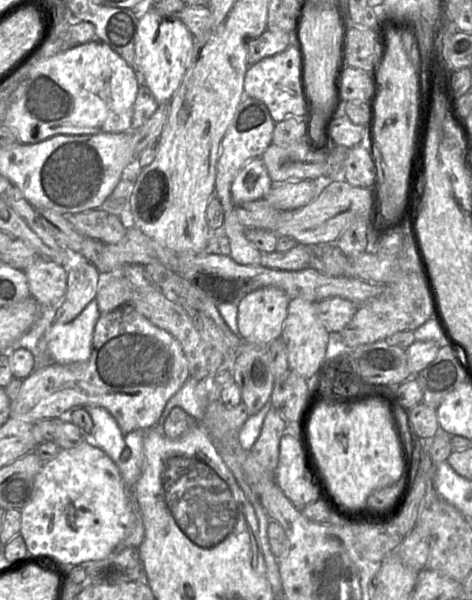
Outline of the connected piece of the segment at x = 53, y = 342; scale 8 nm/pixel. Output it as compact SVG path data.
M96 299L91 300L87 306L82 310L82 312L71 322L61 324L61 323L53 323L54 317L56 314L56 308L41 308L38 318L32 327L21 337L16 346L26 348L30 350L33 355L36 357L36 367L37 367L37 345L39 340L45 336L47 349L51 355L52 360L58 364L69 364L73 362L82 362L89 359L92 352L92 339L95 325L103 314L100 312L98 308L98 303Z

